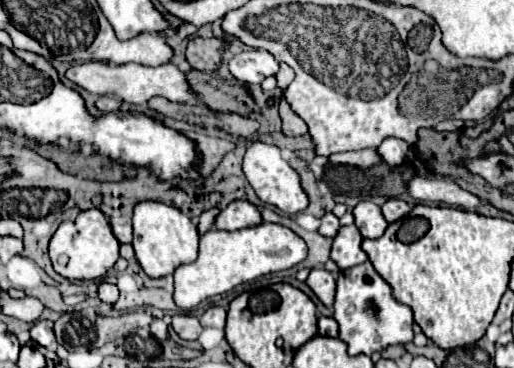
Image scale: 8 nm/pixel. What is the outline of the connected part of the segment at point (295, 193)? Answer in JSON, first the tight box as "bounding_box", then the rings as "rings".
{"bounding_box":[243,142,307,214],"rings":[[[261,142],[251,144],[245,152],[245,158],[243,158],[243,172],[249,180],[249,184],[253,186],[253,190],[257,192],[257,196],[265,204],[273,204],[273,206],[277,206],[279,210],[283,210],[287,214],[297,214],[297,212],[303,212],[307,208],[307,196],[301,190],[299,176],[287,164],[287,160],[283,160],[279,148],[269,146],[269,144],[261,144]]]}

